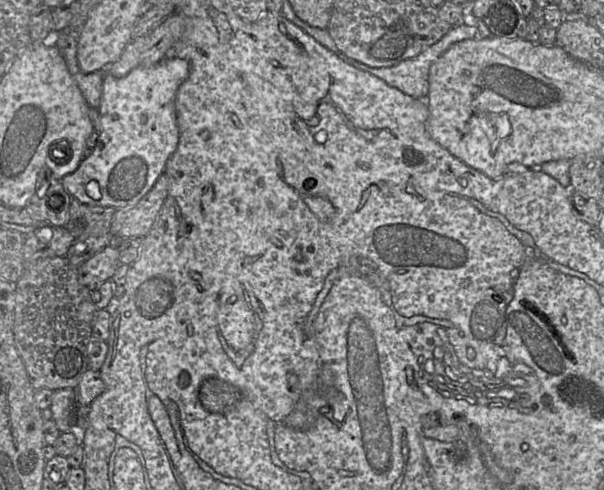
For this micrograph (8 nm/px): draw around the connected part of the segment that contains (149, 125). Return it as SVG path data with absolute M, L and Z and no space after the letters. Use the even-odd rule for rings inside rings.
M165 57L162 61L151 66L139 66L132 69L124 77L115 77L110 74L104 74L102 84L102 94L98 112L100 115L101 131L94 150L86 155L81 161L77 170L63 177L61 180L65 190L83 204L89 206L102 206L102 207L114 207L116 209L123 207L130 207L135 205L150 189L154 186L158 178L165 170L166 163L171 155L175 152L179 144L179 127L177 124L177 115L175 108L175 98L179 86L187 79L190 72L190 64L186 59L180 57ZM91 180L96 180L101 189L102 197L100 199L94 199L87 193L86 186Z

